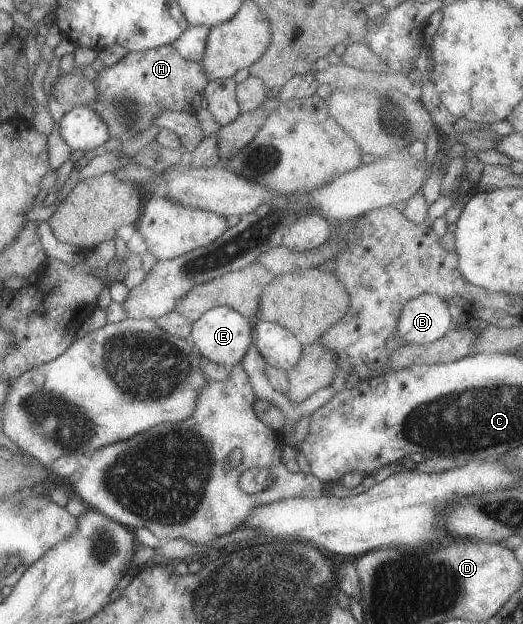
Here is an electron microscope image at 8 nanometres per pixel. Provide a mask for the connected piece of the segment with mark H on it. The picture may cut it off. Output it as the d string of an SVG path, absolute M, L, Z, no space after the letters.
M167 44L161 48L127 53L117 64L105 67L95 83L100 99L91 107L108 123L110 136L124 142L136 139L150 129L162 111L184 111L197 115L211 81L201 63L189 61L173 44Z

